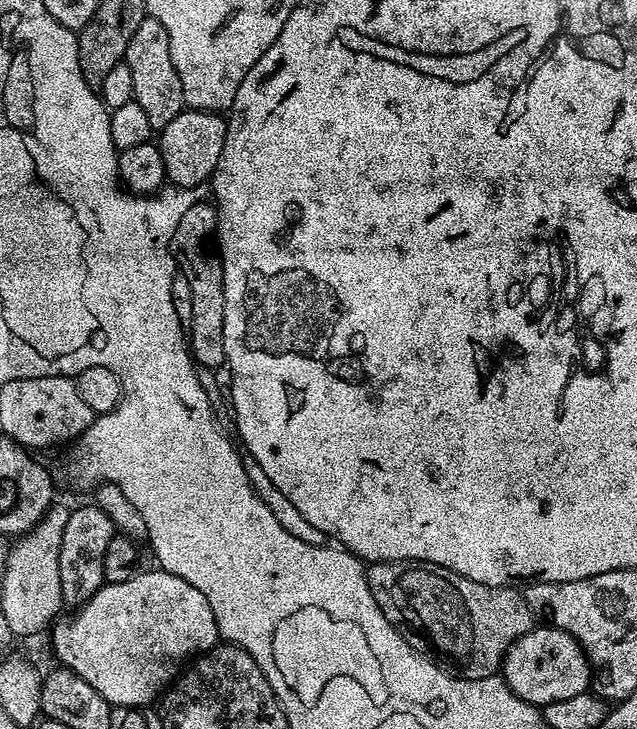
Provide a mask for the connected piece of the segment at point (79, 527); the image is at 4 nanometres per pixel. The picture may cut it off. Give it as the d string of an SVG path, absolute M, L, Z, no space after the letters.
M93 502L72 508L62 530L62 546L58 550L58 578L62 578L62 601L81 606L105 585L103 562L110 540L117 536L114 522Z

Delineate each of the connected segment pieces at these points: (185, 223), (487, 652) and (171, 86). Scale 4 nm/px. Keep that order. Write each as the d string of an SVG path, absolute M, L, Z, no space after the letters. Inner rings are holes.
M197 202L182 214L178 222L178 230L172 235L172 254L176 257L179 275L190 286L190 318L186 321L186 335L188 349L192 351L192 358L202 368L220 370L226 364L226 342L222 338L222 326L226 318L226 290L224 289L224 271L218 251L218 237L216 234L216 205L215 203Z
M378 560L367 565L366 575L370 594L374 594L374 602L378 602L378 610L382 610L388 621L404 633L414 650L423 652L429 660L436 661L461 680L497 675L510 646L534 627L534 614L523 591L516 586L486 586L454 570L424 564L420 560Z
M146 18L138 30L134 30L134 38L130 38L130 46L126 46L126 54L122 61L130 66L130 75L134 77L134 94L132 99L142 106L146 119L154 130L170 126L180 112L185 111L182 94L182 78L178 78L178 70L174 70L174 58L170 58L170 38L166 34L166 26L155 18Z

